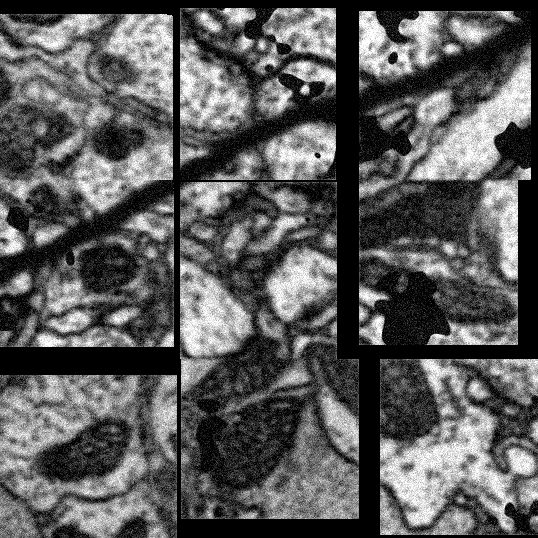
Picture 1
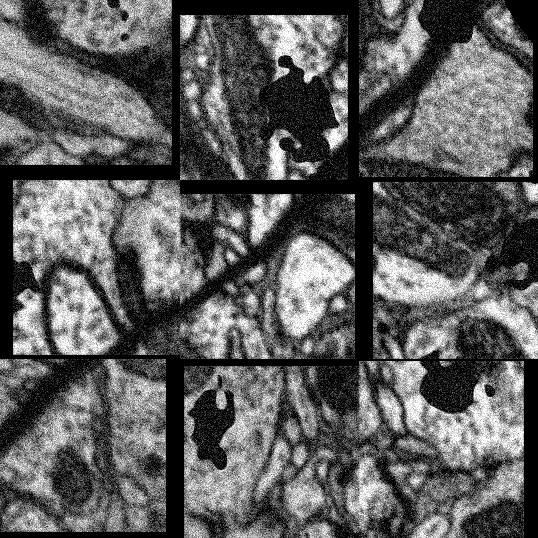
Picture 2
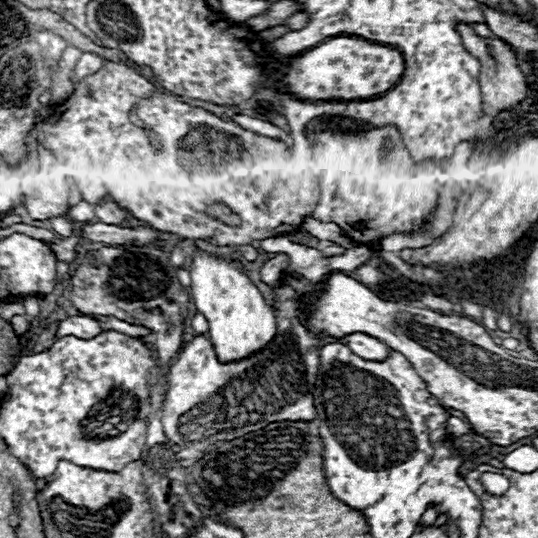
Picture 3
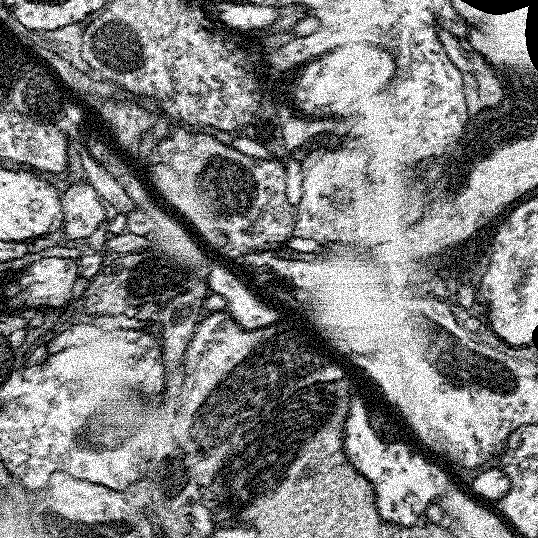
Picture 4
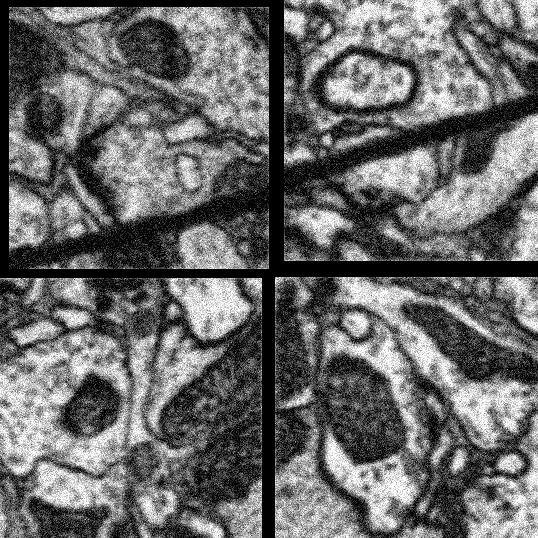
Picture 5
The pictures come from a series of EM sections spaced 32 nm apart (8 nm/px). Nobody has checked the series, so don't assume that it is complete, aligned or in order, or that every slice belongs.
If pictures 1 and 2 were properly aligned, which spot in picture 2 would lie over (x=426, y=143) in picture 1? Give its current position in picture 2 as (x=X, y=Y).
(x=102, y=136)

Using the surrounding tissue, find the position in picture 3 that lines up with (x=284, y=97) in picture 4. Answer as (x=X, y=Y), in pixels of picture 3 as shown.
(x=283, y=83)

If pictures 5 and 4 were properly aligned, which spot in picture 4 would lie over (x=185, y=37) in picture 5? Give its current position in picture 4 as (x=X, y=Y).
(x=142, y=30)

